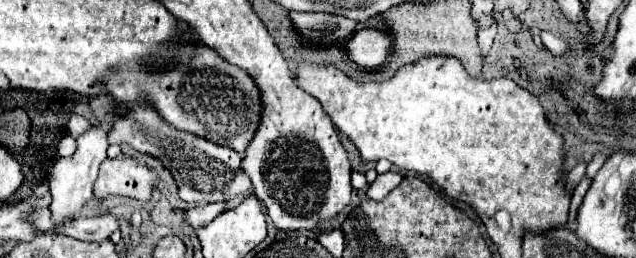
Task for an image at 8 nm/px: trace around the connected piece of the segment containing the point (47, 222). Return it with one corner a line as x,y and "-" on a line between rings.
49,207
47,209
35,209
35,213
31,211
29,215
29,221
33,221
35,223
35,227
39,229
39,231
49,231
49,229
55,229
57,225
55,225
55,221
53,221
53,215
51,215
51,211
49,211

